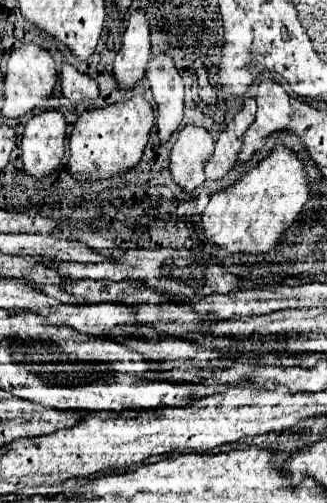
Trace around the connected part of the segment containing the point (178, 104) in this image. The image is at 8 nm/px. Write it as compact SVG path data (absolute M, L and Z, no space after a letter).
M166 53L152 55L146 71L146 81L156 101L156 125L160 139L166 141L174 133L184 115L184 83L174 65L174 59Z

